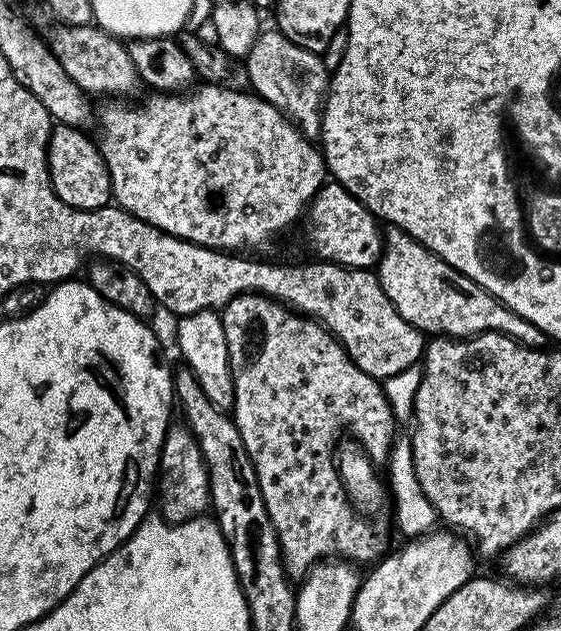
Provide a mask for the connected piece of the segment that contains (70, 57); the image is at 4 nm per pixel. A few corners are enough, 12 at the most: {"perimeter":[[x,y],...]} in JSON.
{"perimeter":[[53,25],[48,46],[89,96],[128,100],[142,81],[99,26]]}

